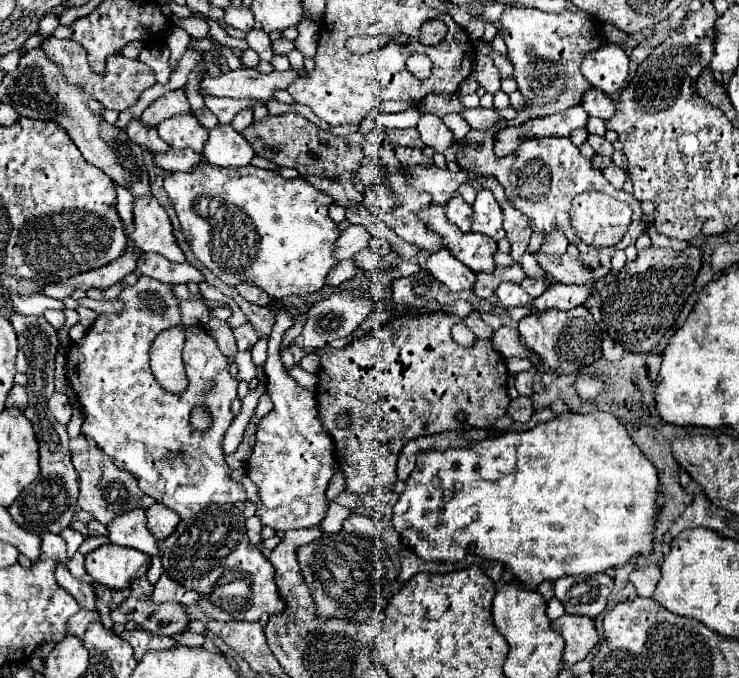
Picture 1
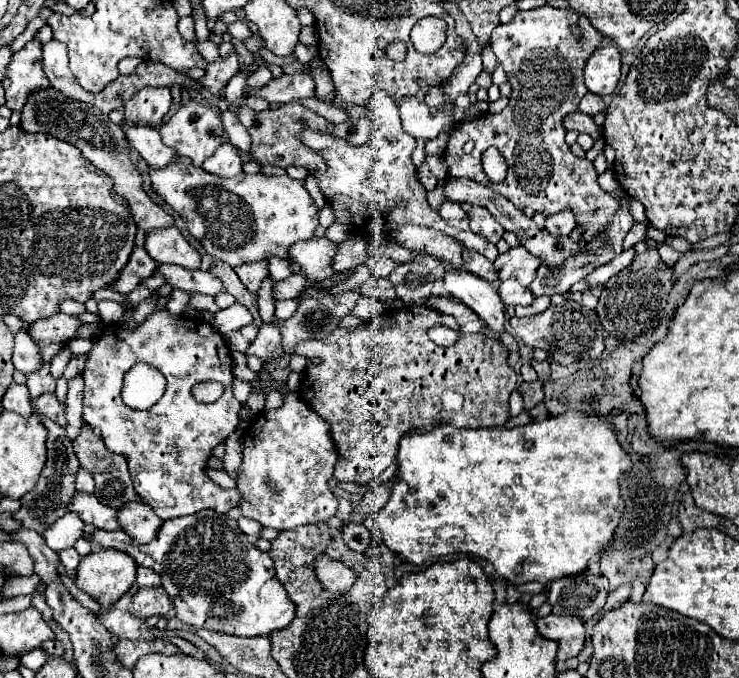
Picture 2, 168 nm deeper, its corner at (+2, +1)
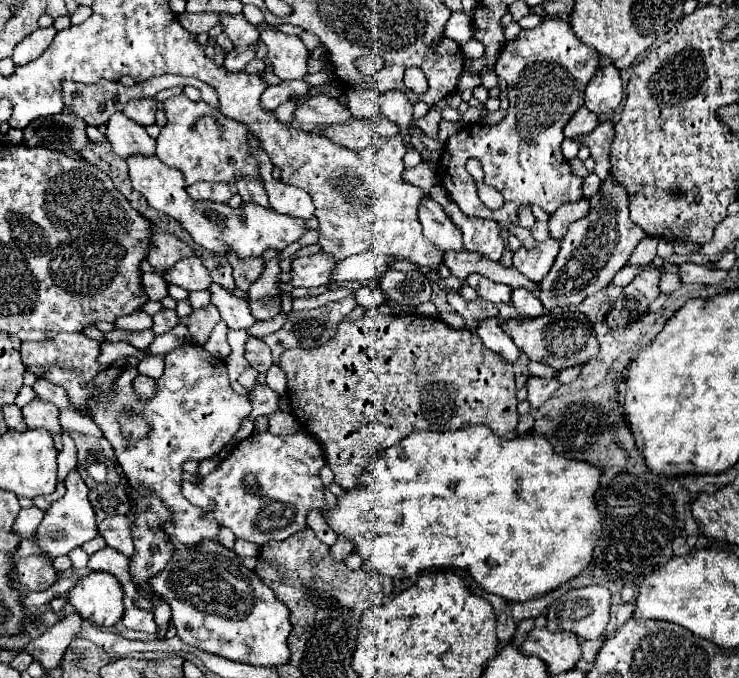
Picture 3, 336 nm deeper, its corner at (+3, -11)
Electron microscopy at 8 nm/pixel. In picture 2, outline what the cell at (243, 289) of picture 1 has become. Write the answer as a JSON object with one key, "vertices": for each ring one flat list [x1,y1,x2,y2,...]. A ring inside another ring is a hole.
{"vertices":[[265,260,263,262,253,262,253,264,241,264,241,266,235,268,235,272,241,278,241,282,247,286,247,290,253,292,253,294,259,290,263,278,269,274]]}

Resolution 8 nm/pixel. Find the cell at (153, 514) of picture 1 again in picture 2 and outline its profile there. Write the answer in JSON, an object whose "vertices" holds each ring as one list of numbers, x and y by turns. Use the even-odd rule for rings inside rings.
{"vertices":[[133,502,125,504,125,508,119,510,121,530,141,544,153,540,155,532,161,526,161,518,145,504,145,502]]}

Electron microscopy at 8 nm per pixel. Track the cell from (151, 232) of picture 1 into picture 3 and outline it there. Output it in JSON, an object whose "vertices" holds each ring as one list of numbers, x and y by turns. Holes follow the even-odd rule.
{"vertices":[[196,256,178,260,174,266,166,268,162,272,162,278,166,280,166,284,176,284,176,286,180,286,188,292,206,290,212,284,208,270,204,268,202,260,196,258]]}

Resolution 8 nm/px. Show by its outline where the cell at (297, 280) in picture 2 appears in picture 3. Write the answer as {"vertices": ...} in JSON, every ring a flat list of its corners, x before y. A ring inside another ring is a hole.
{"vertices":[[262,298,258,302,250,302,250,310,256,320,270,320,280,312,280,308,282,304,278,298]]}

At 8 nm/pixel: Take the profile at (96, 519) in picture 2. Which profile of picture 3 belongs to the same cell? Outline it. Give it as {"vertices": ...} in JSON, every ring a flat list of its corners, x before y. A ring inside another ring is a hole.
{"vertices":[[72,470,66,476,66,496,60,498,58,502,52,504,52,508,46,512,42,524,36,530,34,540,28,538,24,542,20,542,20,546,12,552,12,560,18,560,22,556,30,556,30,554,50,554,52,558,68,554,70,550,82,546,84,542,92,540,98,536,98,524,96,524,96,514,88,502,88,486,84,484,84,480,80,478,80,474,76,470]]}

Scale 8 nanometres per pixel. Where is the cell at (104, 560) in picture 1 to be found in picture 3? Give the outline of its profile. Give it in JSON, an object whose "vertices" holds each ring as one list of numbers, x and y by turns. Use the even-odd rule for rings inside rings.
{"vertices":[[90,572,68,592,68,602,88,622,112,628,124,614,124,590,110,572]]}

